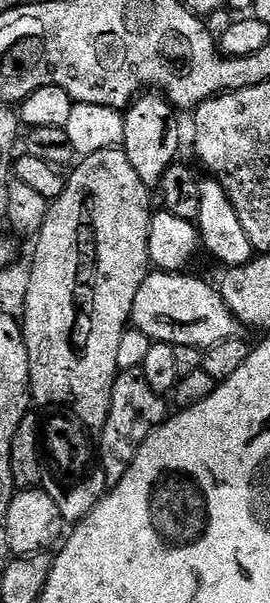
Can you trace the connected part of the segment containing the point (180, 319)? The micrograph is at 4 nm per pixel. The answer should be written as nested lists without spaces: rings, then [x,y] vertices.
[[[151,272],[143,280],[139,292],[135,295],[133,305],[132,329],[143,332],[149,337],[150,343],[166,342],[169,348],[174,346],[196,346],[204,352],[223,340],[231,340],[242,333],[243,327],[237,317],[227,308],[220,289],[201,278],[196,278],[193,272]]]

